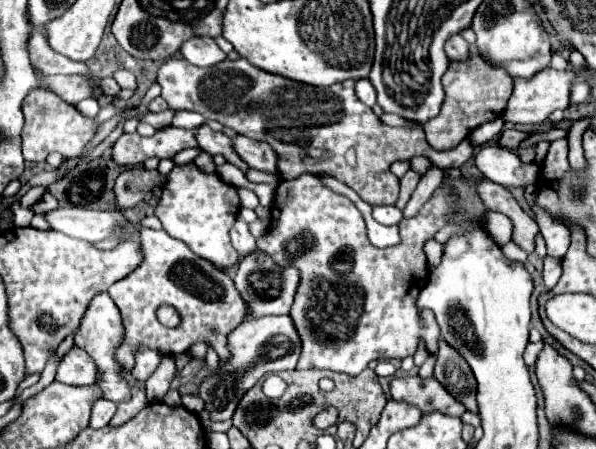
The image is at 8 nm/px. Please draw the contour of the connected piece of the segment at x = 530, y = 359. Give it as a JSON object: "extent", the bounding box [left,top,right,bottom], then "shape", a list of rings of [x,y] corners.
{"extent":[523,342,543,368],"shape":[[[529,342],[529,344],[527,344],[523,358],[525,358],[525,364],[527,364],[529,368],[533,368],[533,364],[537,362],[537,356],[539,356],[541,348],[543,348],[543,342]]]}

